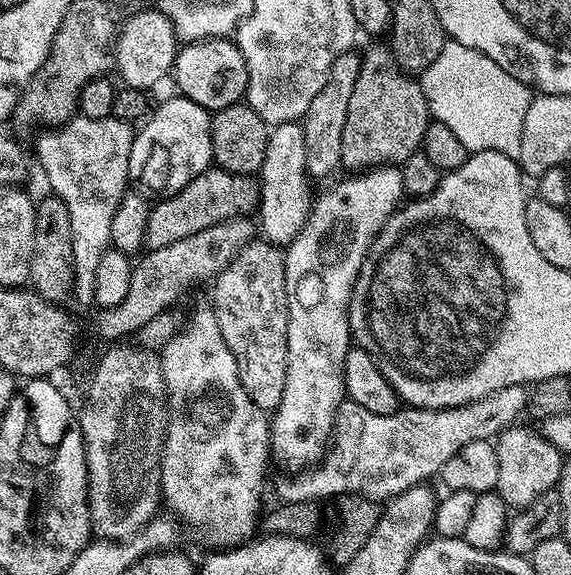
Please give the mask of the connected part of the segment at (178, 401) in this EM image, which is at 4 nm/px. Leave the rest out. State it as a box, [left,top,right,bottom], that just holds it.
[158,307,272,550]

